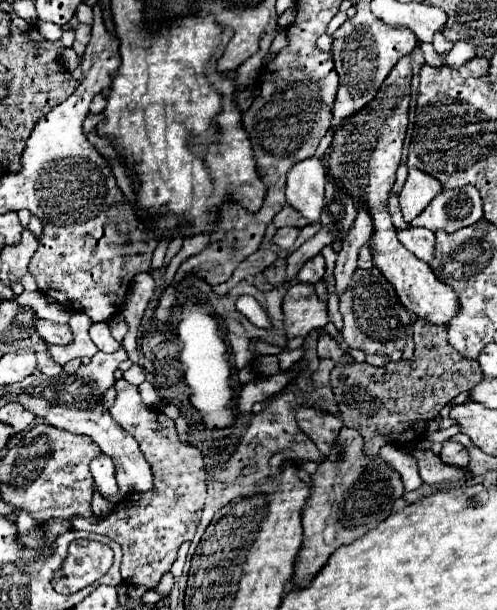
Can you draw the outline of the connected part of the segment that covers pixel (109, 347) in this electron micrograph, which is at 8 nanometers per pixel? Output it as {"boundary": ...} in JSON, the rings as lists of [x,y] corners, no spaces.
{"boundary":[[[95,323],[95,325],[91,327],[91,341],[93,341],[93,343],[99,347],[99,351],[103,351],[103,353],[115,353],[115,351],[121,347],[121,343],[113,339],[113,335],[111,335],[111,331],[109,331],[105,323]]]}

